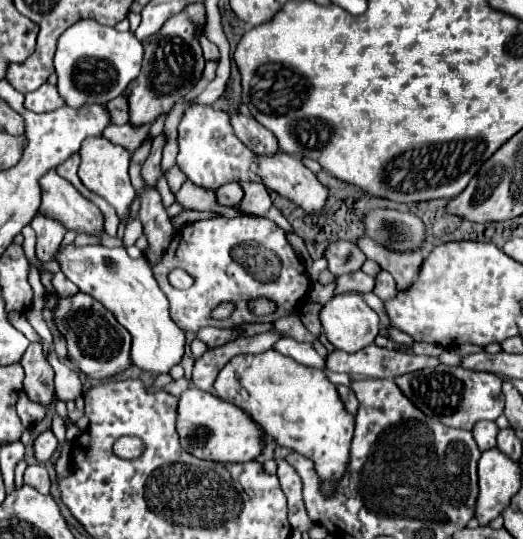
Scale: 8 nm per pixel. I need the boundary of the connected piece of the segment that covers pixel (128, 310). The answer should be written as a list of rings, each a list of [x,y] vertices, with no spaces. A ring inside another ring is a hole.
[[[59,246],[55,258],[63,274],[79,286],[81,292],[91,294],[105,308],[109,308],[117,322],[125,326],[133,338],[131,362],[153,374],[167,374],[171,366],[179,364],[185,350],[185,336],[169,316],[169,304],[159,290],[151,266],[145,258],[133,260],[125,248],[107,246]]]

